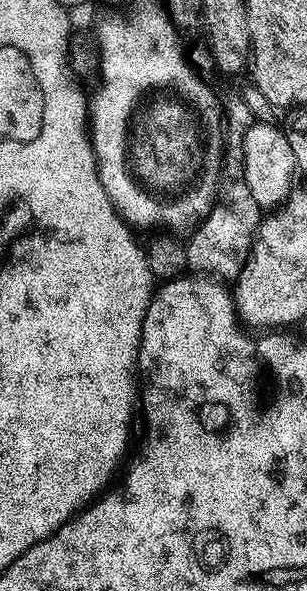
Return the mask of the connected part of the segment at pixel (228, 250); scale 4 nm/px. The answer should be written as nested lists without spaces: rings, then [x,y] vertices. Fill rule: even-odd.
[[[229,94],[223,98],[223,177],[217,188],[217,200],[214,202],[206,218],[187,239],[186,260],[197,272],[206,272],[211,276],[237,276],[244,268],[245,262],[252,252],[253,240],[261,226],[263,209],[255,202],[251,191],[242,178],[244,172],[244,134],[255,121],[253,110],[245,106],[245,102],[237,94]]]

